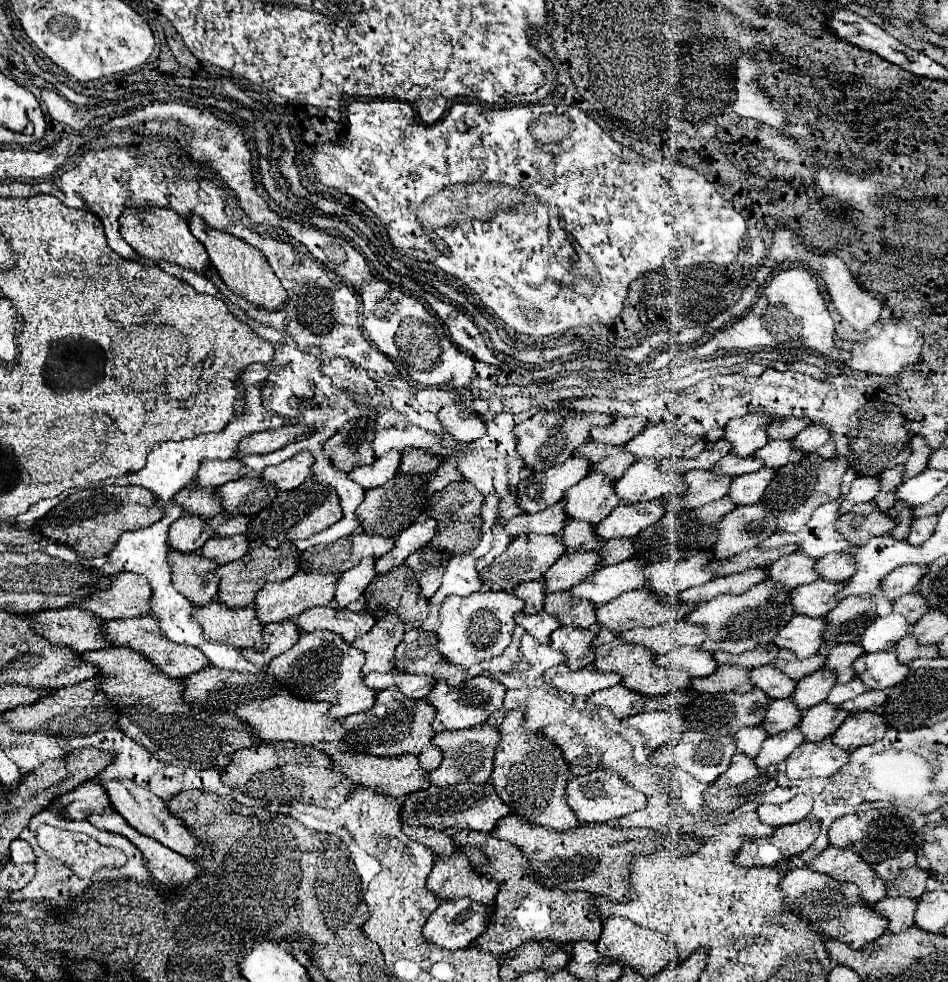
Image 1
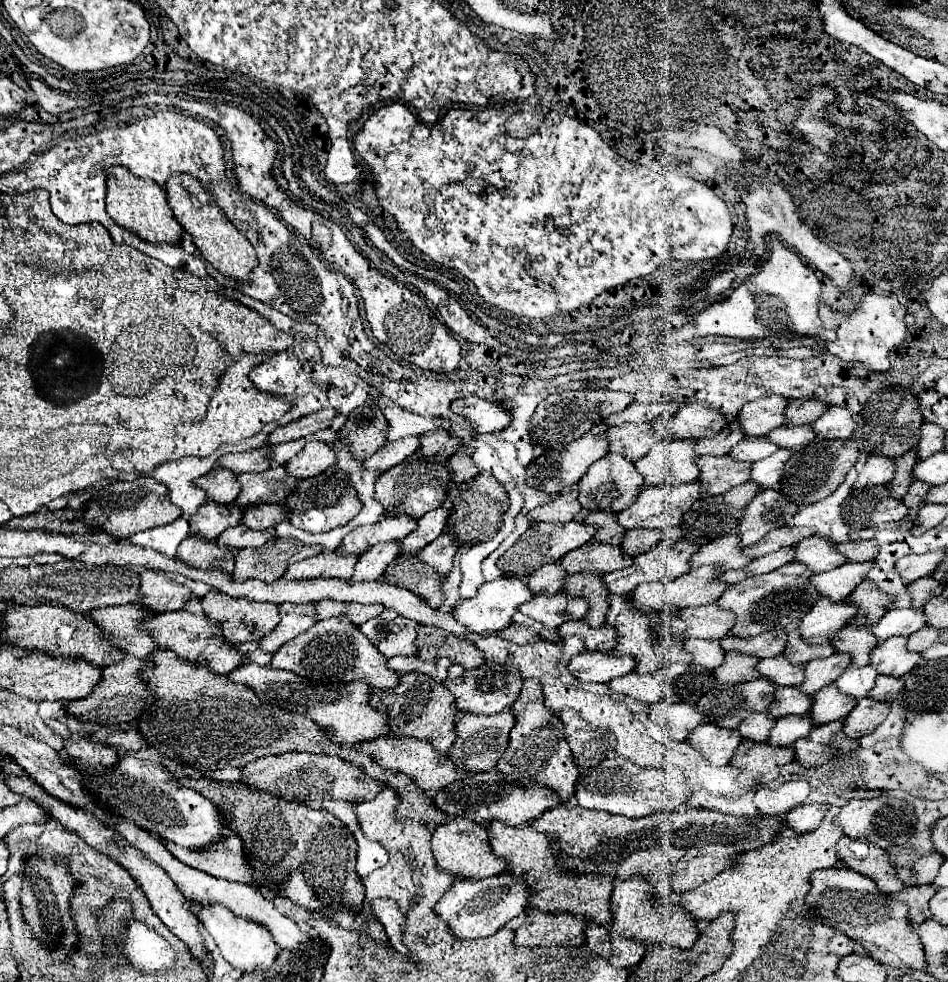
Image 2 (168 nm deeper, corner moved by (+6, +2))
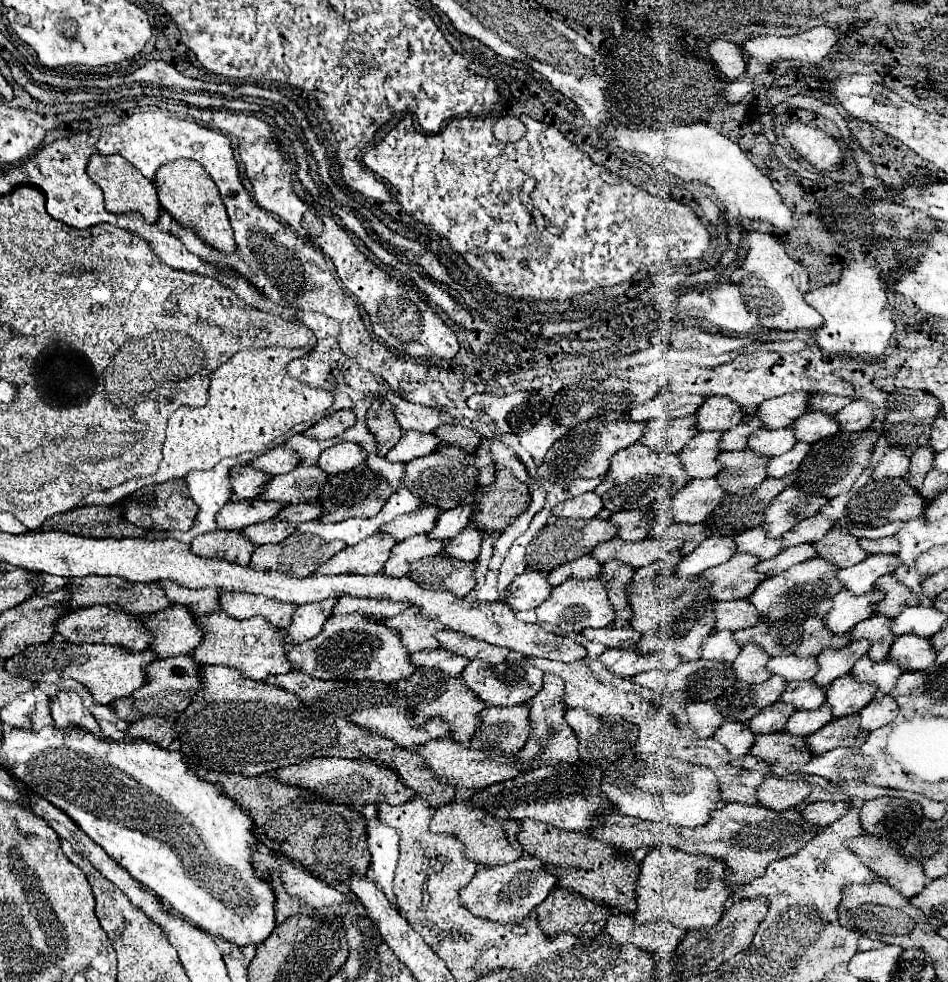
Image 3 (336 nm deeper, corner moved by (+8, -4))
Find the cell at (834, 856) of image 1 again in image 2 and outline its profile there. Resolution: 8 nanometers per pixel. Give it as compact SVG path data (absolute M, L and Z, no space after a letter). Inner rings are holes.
M842 836L838 842L838 856L842 858L842 862L846 862L848 868L874 878L882 892L892 894L902 890L902 880L890 864L888 850L878 848L872 842Z

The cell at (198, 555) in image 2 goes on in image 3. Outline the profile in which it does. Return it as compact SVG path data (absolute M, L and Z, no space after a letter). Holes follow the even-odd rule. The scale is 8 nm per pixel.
M214 530L214 532L194 538L190 544L190 550L196 556L220 558L220 560L230 560L232 564L246 566L250 560L250 554L254 550L254 544L244 540L244 536L240 532Z

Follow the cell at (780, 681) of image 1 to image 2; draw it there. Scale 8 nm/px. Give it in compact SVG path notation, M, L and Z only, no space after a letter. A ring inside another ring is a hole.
M774 656L774 658L766 658L760 660L756 670L766 676L772 678L778 686L800 686L804 682L804 664L792 664L788 658L784 656Z

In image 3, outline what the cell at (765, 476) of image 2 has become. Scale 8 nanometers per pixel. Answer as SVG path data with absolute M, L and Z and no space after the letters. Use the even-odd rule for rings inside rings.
M798 442L790 452L782 454L782 456L776 456L776 458L770 458L768 460L768 468L766 468L766 474L770 478L784 478L788 474L792 474L800 462L804 460L804 456L808 454L810 450L810 444L802 444Z

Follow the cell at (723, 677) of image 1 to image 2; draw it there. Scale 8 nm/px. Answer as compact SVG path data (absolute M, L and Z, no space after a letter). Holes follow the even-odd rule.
M728 652L724 658L724 664L718 666L714 670L716 680L720 684L740 684L740 682L748 682L748 680L756 680L760 674L756 670L758 658L756 656L748 656L748 654L740 654L740 652Z

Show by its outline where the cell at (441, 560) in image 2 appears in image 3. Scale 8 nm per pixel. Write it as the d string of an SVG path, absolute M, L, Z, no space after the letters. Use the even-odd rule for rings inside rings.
M464 528L458 536L454 536L452 540L446 542L442 552L456 560L474 562L478 556L480 544L482 544L482 532L478 532L476 528Z

